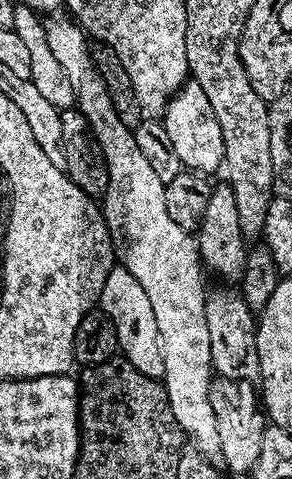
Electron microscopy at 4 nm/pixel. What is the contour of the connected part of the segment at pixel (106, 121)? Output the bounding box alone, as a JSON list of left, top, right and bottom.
[45,18,222,462]

